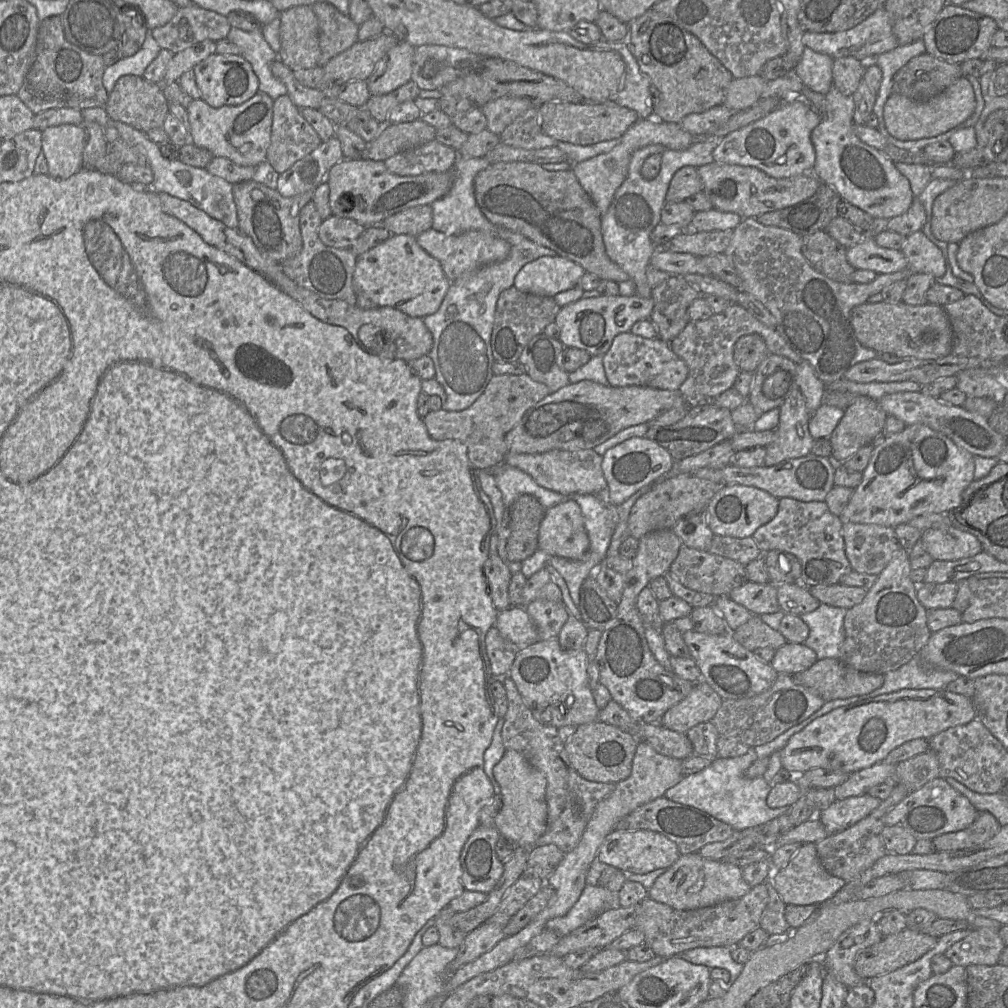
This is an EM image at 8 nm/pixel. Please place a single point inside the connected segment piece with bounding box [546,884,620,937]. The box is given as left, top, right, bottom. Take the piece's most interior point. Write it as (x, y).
(594, 900)

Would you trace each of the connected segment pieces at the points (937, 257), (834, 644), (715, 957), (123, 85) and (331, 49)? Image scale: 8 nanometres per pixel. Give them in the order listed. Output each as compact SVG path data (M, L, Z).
M922 230L908 235L901 252L912 274L929 274L935 279L944 276L946 269L941 250L933 244Z
M821 603L816 610L800 616L809 627L804 644L815 651L818 659L839 659L845 639L844 618L847 610Z
M697 947L675 956L693 964L727 970L730 974L730 980L726 984L729 986L735 981L743 970L743 964L737 963L733 960L730 947Z
M123 75L115 83L103 107L109 120L120 121L133 128L147 132L163 126L169 112L169 103L162 92L162 86L145 80L142 76Z
M317 1L311 7L318 20L320 57L317 66L323 67L358 41L360 26L329 3Z

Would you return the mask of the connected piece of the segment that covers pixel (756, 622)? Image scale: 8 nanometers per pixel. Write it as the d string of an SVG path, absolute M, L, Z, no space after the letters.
M753 614L751 618L730 632L735 641L750 651L758 648L780 648L787 643L786 638L764 623L760 616Z

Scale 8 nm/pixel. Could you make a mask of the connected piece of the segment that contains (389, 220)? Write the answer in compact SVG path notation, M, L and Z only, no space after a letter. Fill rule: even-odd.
M422 205L408 208L387 217L380 225L388 229L392 235L406 234L416 237L432 227L432 207Z

